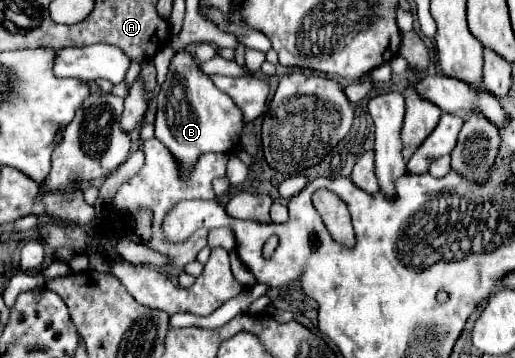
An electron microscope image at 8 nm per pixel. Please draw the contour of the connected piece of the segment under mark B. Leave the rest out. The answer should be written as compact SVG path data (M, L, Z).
M176 52L170 62L166 82L156 96L156 138L178 158L182 170L188 172L196 158L204 152L232 150L244 128L244 116L228 94L218 90L206 76L190 52Z

